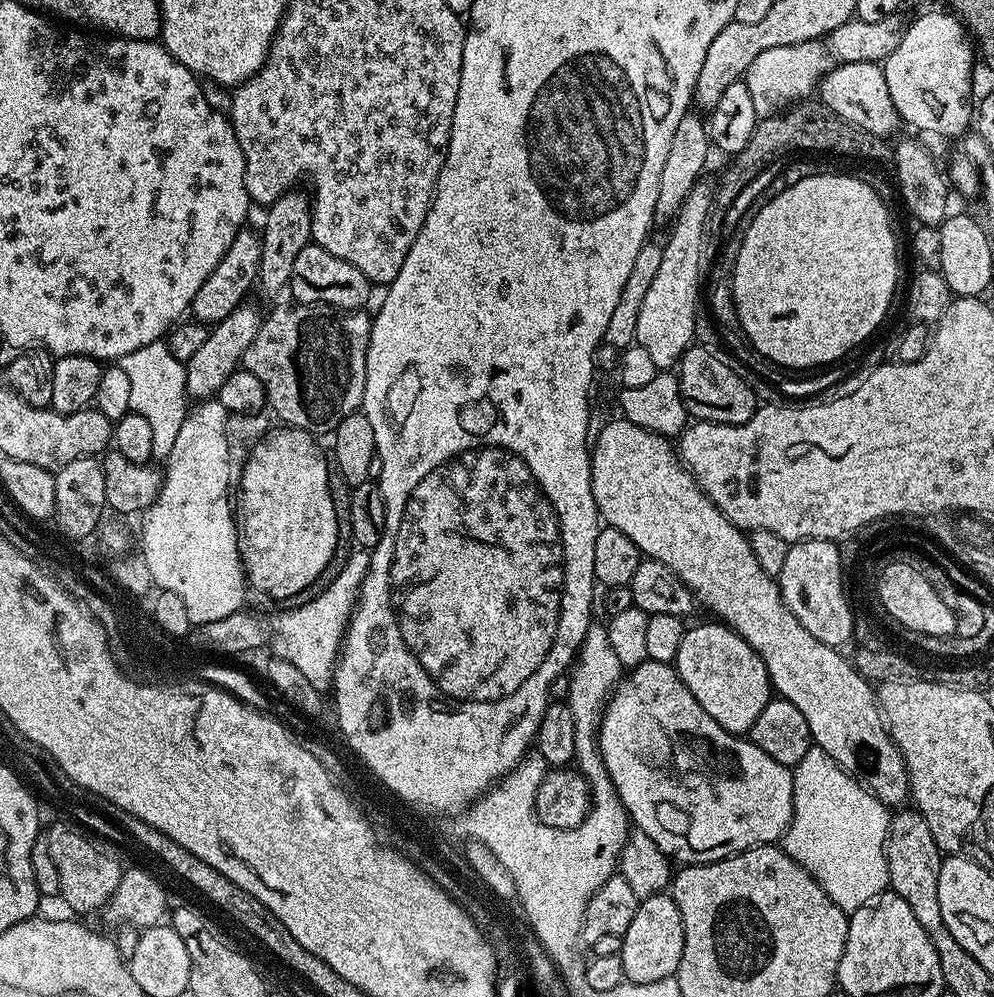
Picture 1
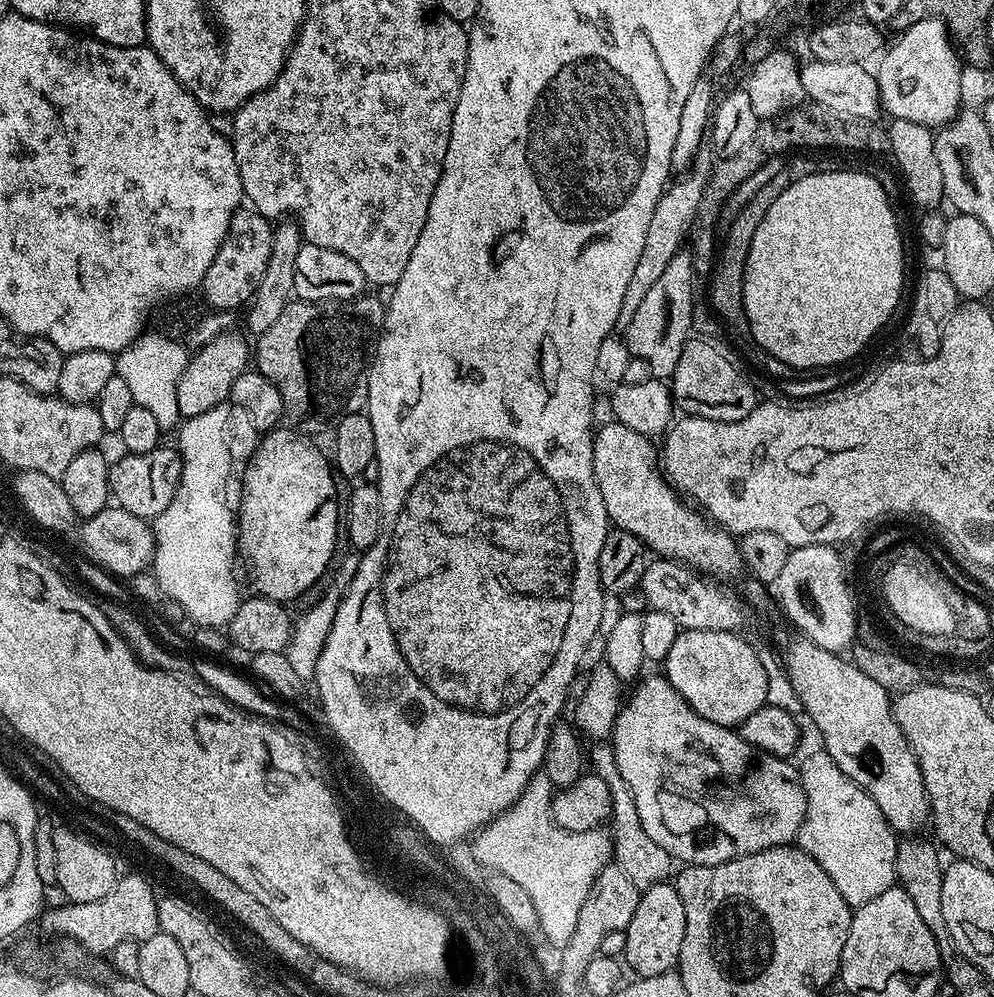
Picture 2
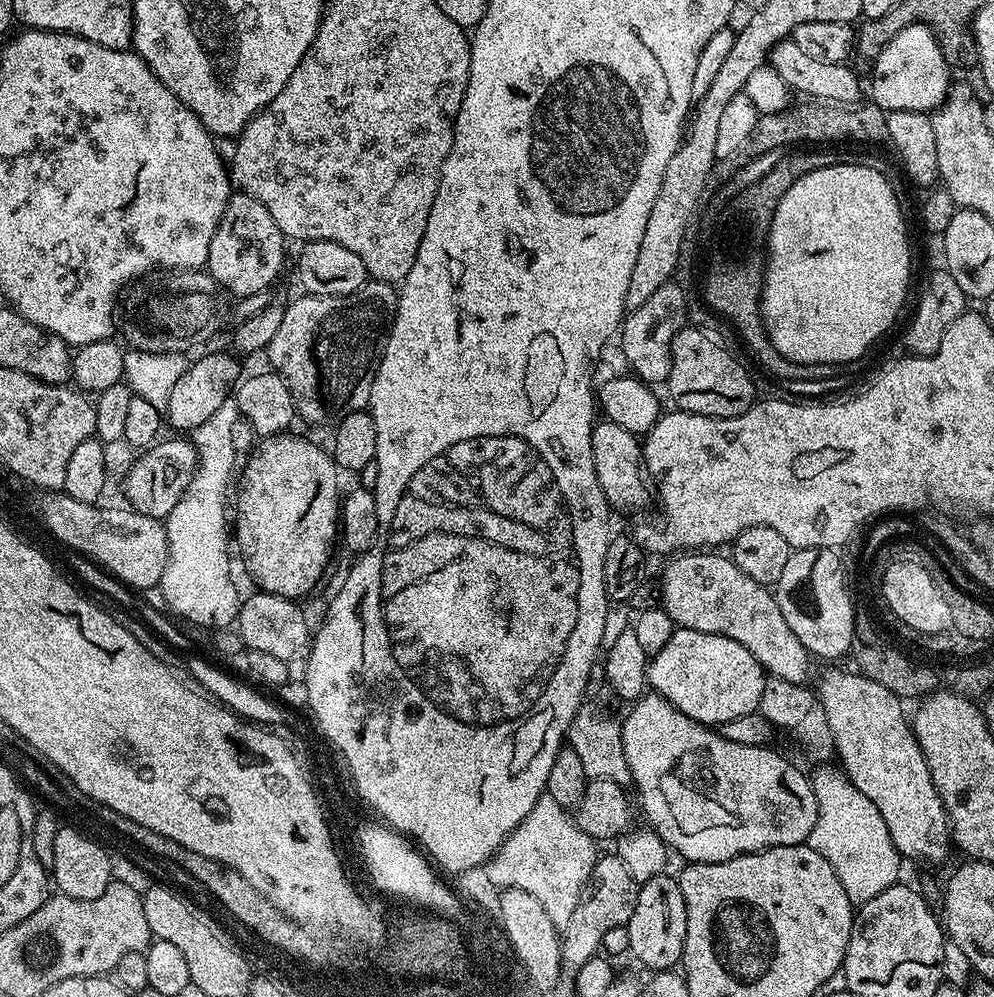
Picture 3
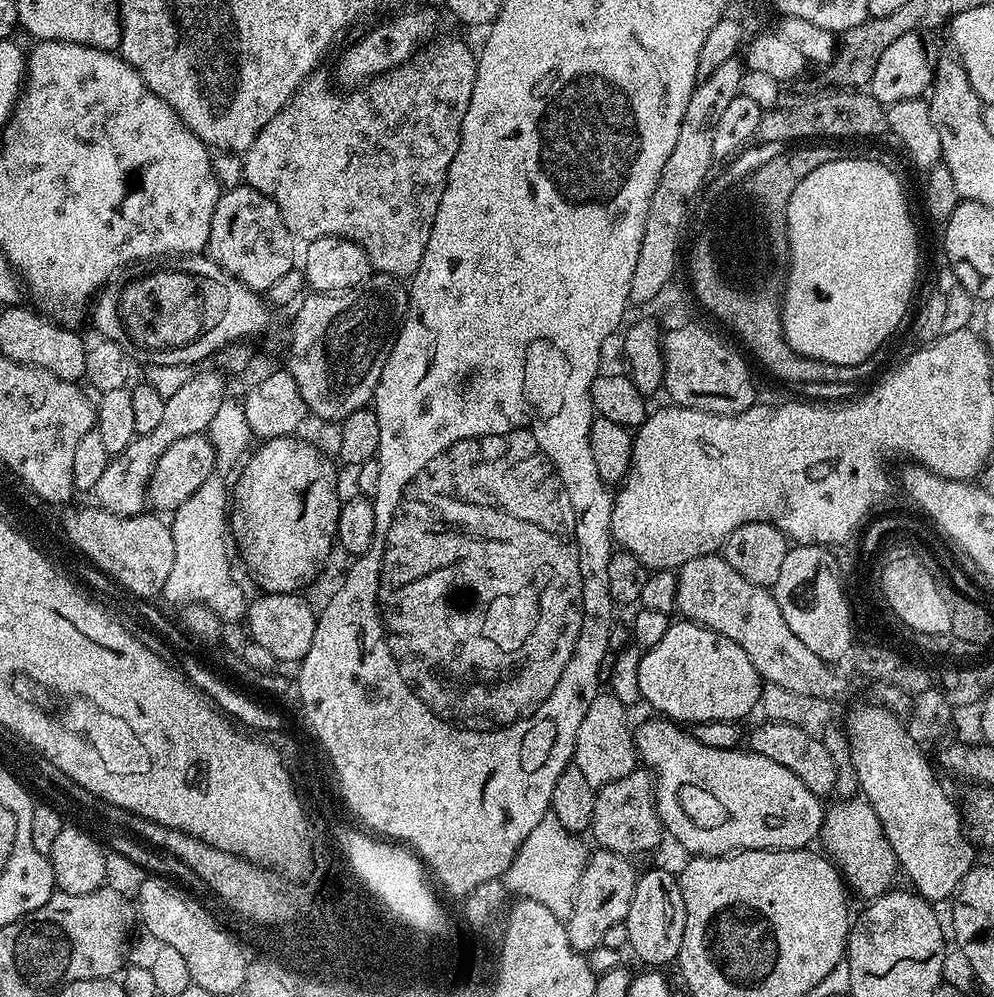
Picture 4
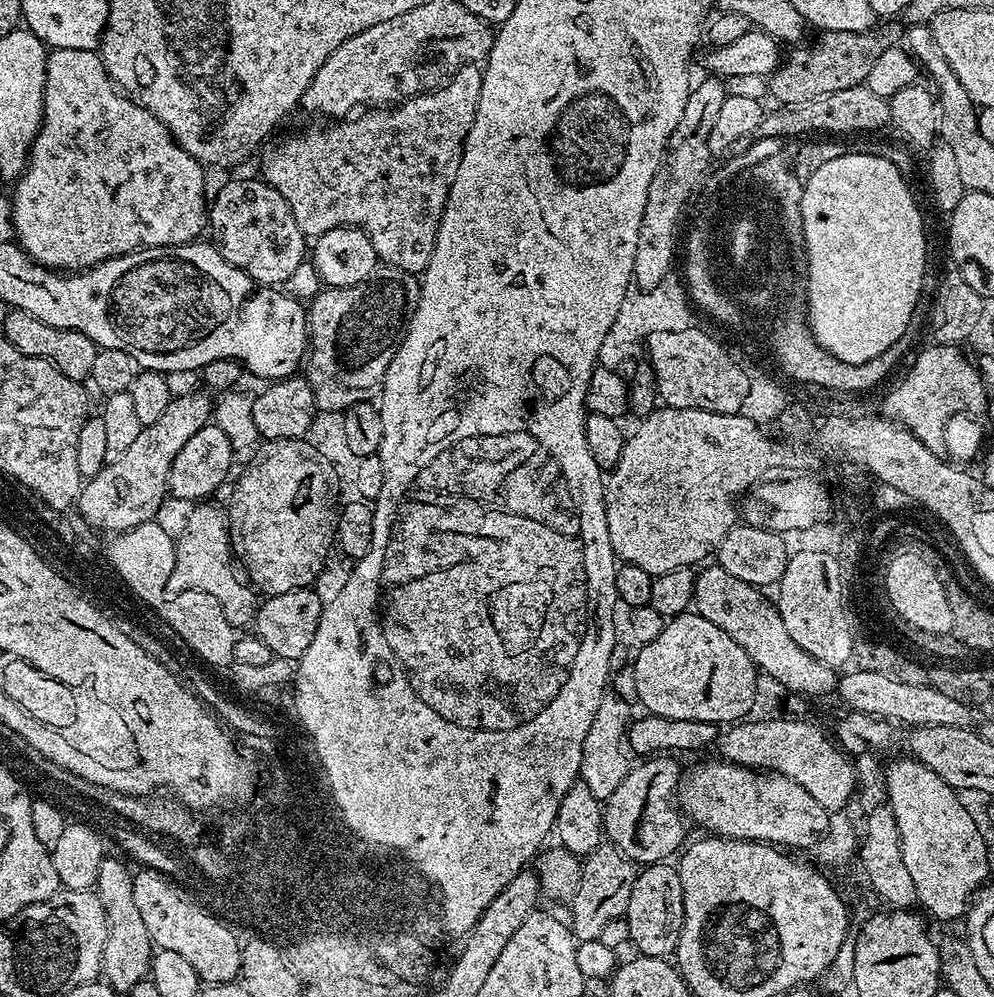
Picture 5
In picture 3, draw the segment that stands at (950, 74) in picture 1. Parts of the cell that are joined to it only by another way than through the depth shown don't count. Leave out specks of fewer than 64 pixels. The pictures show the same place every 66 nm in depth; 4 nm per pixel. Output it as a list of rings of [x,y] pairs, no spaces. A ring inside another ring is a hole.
[[[911,24],[894,38],[871,61],[872,68],[872,96],[871,103],[884,109],[885,113],[898,110],[914,110],[915,112],[934,113],[945,101],[950,87],[948,80],[948,67],[950,61],[940,49],[940,42],[935,32],[925,24]]]

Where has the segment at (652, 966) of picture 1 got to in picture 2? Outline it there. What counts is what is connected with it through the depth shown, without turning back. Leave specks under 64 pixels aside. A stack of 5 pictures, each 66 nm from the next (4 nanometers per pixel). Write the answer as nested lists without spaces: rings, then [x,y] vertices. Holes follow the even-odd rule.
[[[663,882],[641,891],[638,910],[634,910],[634,918],[630,918],[630,926],[624,933],[626,950],[622,958],[637,972],[637,977],[673,971],[680,959],[682,938],[686,934],[686,910],[682,910],[682,898],[678,898],[675,883]]]

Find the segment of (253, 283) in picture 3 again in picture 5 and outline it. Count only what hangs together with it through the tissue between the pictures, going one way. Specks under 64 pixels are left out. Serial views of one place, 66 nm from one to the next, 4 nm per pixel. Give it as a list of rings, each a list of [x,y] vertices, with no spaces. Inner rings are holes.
[[[232,178],[228,186],[218,190],[217,196],[210,202],[210,228],[220,232],[220,237],[215,237],[214,243],[230,266],[238,266],[238,270],[250,274],[257,284],[283,286],[290,274],[294,274],[294,270],[298,270],[300,263],[306,259],[306,237],[286,198],[282,198],[282,194],[278,194],[278,190],[274,190],[274,186],[270,186],[263,178],[255,179]]]

